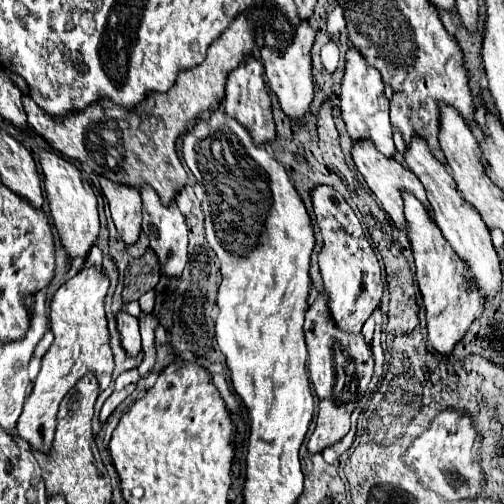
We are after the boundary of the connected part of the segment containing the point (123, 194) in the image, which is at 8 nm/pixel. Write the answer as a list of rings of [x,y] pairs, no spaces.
[[[100,176],[100,186],[110,204],[110,212],[122,240],[126,244],[134,244],[140,236],[140,222],[142,222],[140,192],[134,186],[114,184],[112,180],[102,176]]]

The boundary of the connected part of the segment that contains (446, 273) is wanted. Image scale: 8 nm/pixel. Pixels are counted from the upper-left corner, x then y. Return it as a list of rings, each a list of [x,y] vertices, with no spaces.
[[[404,192],[404,212],[408,220],[408,238],[414,252],[416,280],[426,308],[428,342],[438,354],[448,356],[466,336],[470,324],[482,314],[484,302],[480,300],[480,294],[476,294],[476,290],[466,288],[466,278],[470,276],[466,264],[460,262],[452,246],[444,242],[444,236],[440,234],[440,230],[436,230],[436,224],[428,218],[428,210],[420,206],[414,194]]]

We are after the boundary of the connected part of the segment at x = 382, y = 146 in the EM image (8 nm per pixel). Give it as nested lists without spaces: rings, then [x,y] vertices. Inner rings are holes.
[[[350,48],[346,54],[346,72],[342,78],[342,94],[340,94],[340,110],[346,122],[346,130],[354,142],[370,140],[378,152],[394,158],[396,146],[392,138],[392,126],[388,118],[388,98],[384,96],[384,82],[380,72],[364,62],[356,48]]]

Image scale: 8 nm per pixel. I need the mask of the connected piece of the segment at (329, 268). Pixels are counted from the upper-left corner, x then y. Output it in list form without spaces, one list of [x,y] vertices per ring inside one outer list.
[[[320,184],[312,188],[310,196],[314,204],[316,224],[320,228],[322,242],[324,242],[318,256],[318,264],[324,278],[324,290],[330,296],[330,314],[342,330],[350,334],[360,332],[360,328],[364,326],[372,310],[380,306],[382,288],[384,288],[380,262],[374,254],[372,244],[364,236],[360,220],[356,218],[354,210],[348,206],[342,194],[338,194],[330,186]]]

